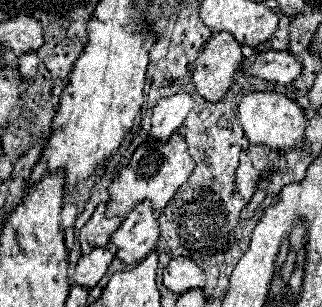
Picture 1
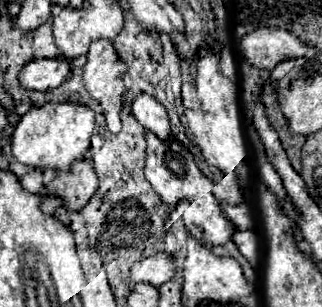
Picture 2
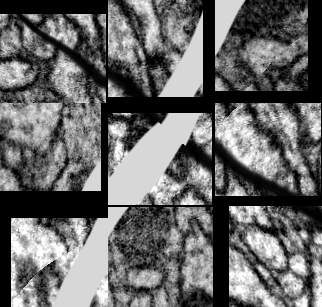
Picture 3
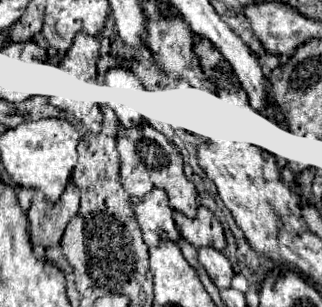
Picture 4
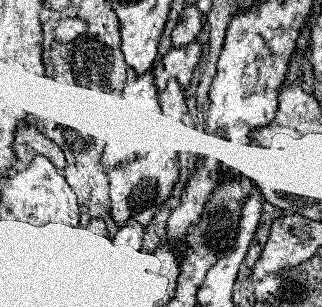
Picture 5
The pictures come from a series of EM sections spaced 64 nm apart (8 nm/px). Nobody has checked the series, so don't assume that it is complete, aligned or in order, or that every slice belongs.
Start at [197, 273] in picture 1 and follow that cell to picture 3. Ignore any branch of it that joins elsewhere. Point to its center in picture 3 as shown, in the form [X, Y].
[143, 279]

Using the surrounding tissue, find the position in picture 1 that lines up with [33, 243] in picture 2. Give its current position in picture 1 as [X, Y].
[290, 237]

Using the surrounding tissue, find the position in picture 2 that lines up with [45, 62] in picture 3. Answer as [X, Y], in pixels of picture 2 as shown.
[71, 64]

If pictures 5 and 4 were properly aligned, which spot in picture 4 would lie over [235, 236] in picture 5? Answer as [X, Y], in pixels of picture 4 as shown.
[222, 46]

